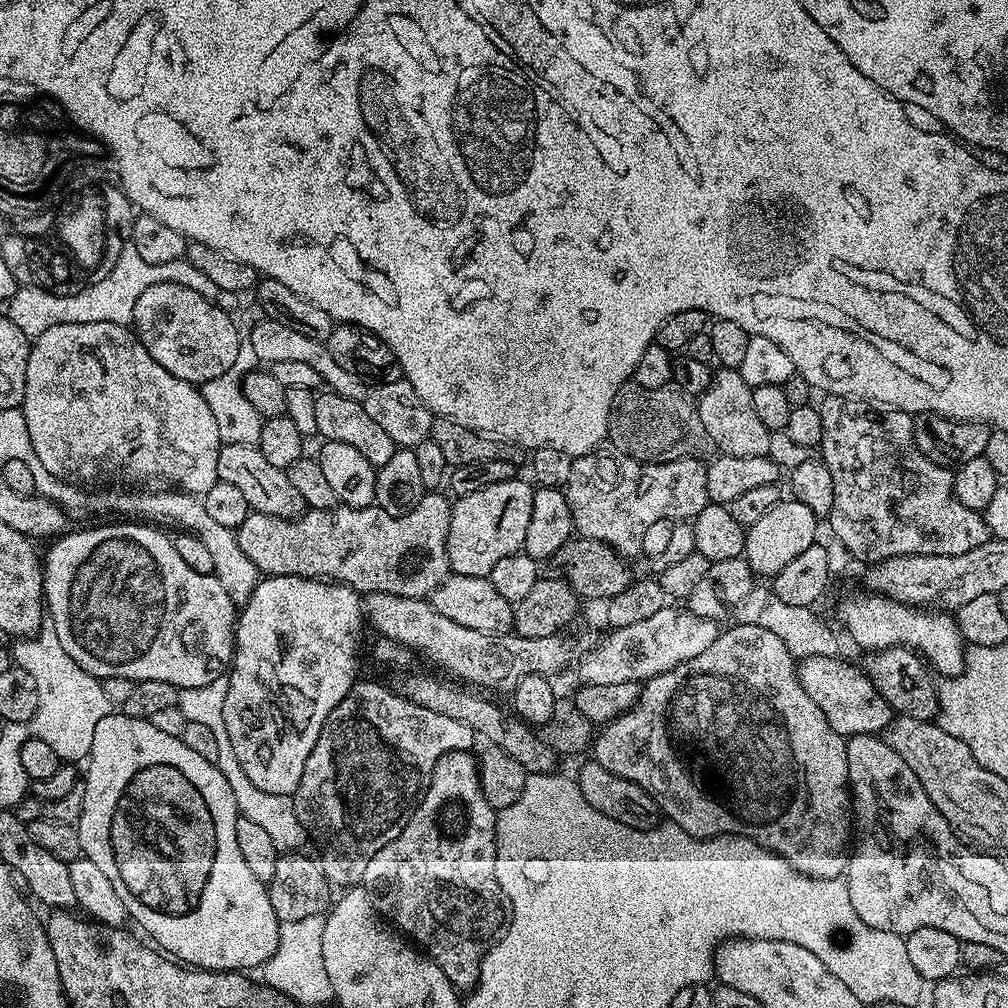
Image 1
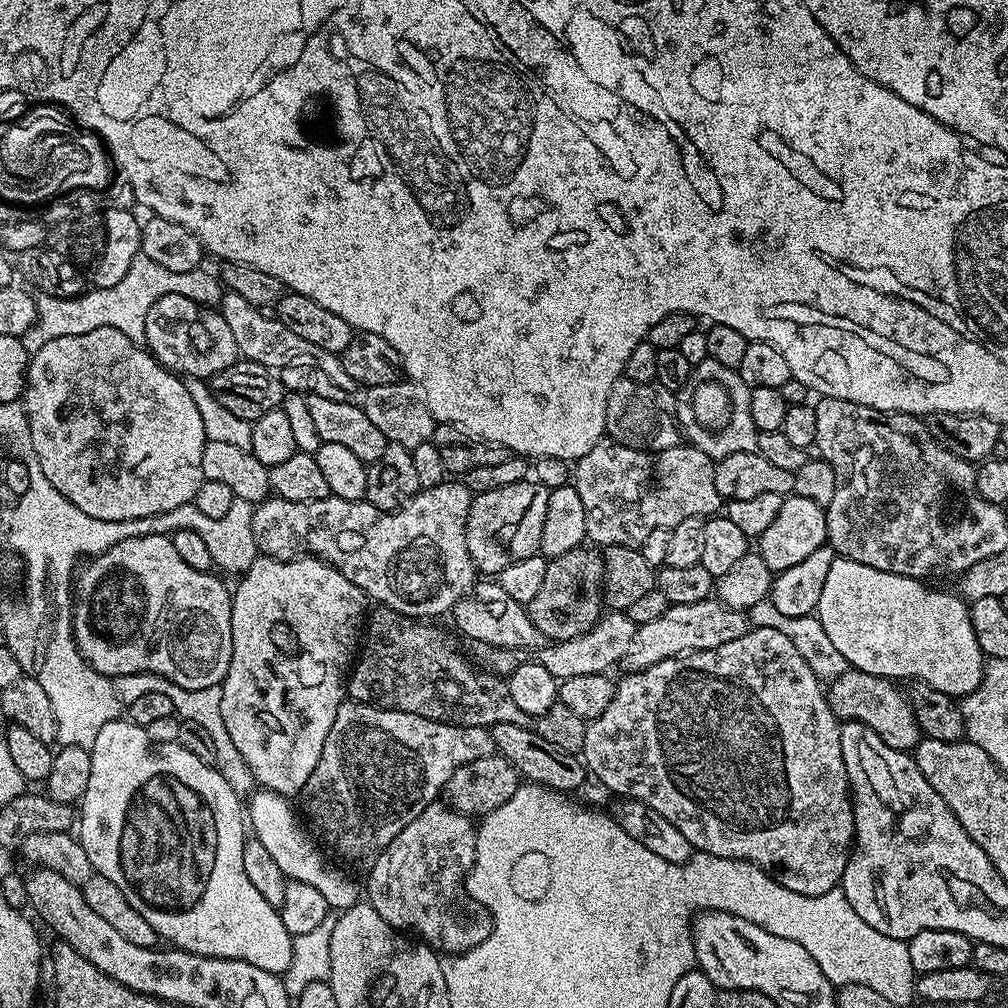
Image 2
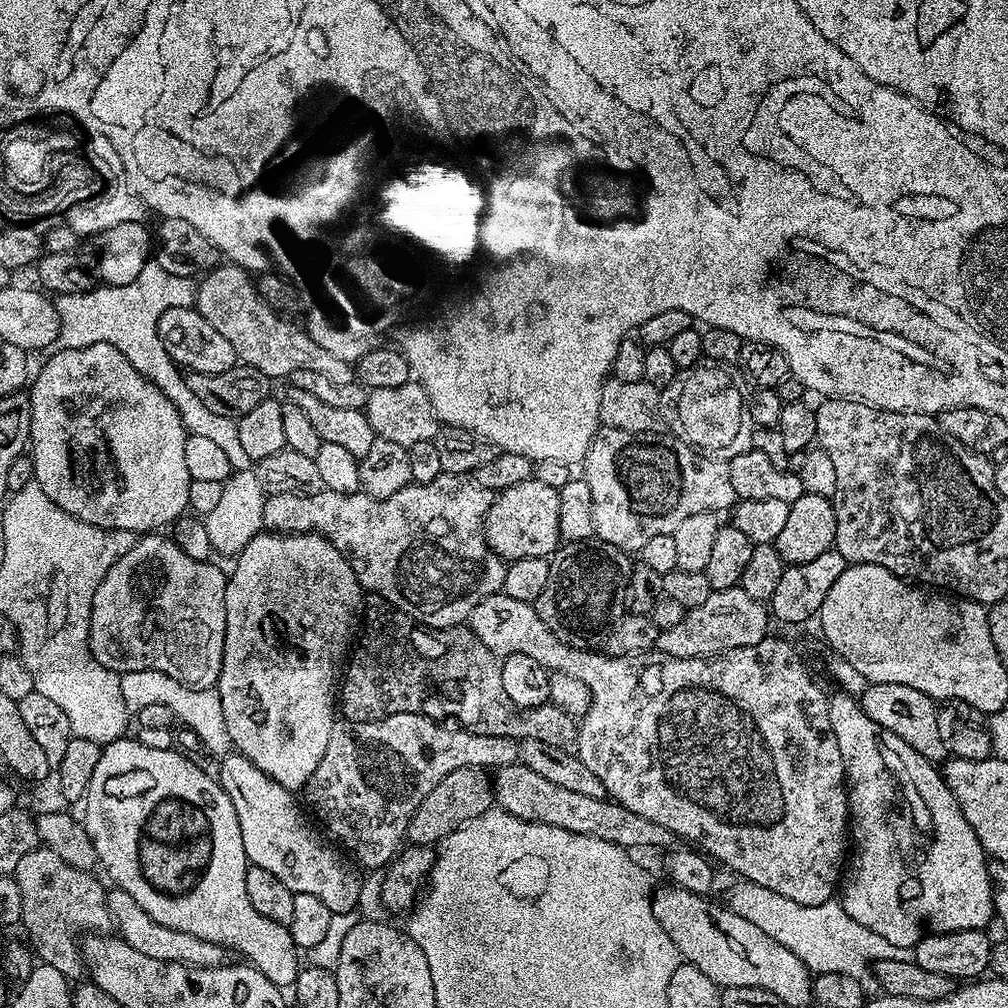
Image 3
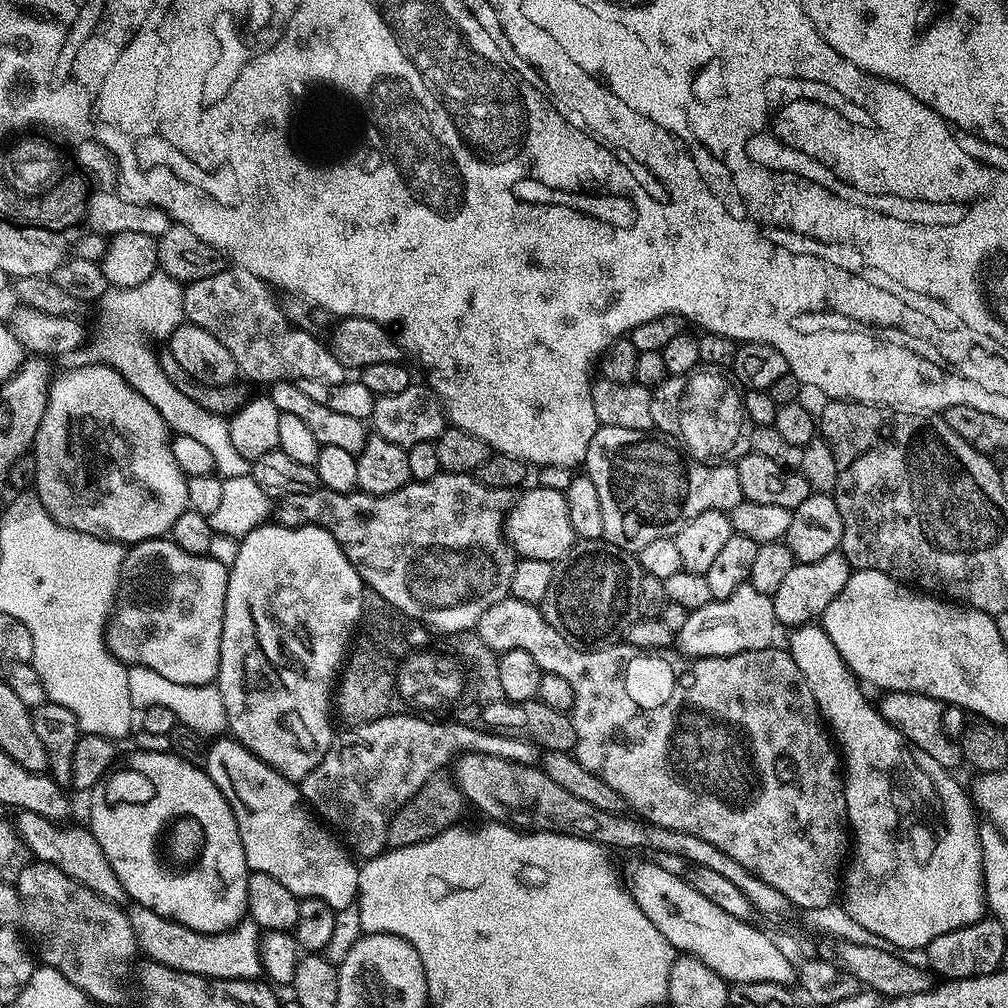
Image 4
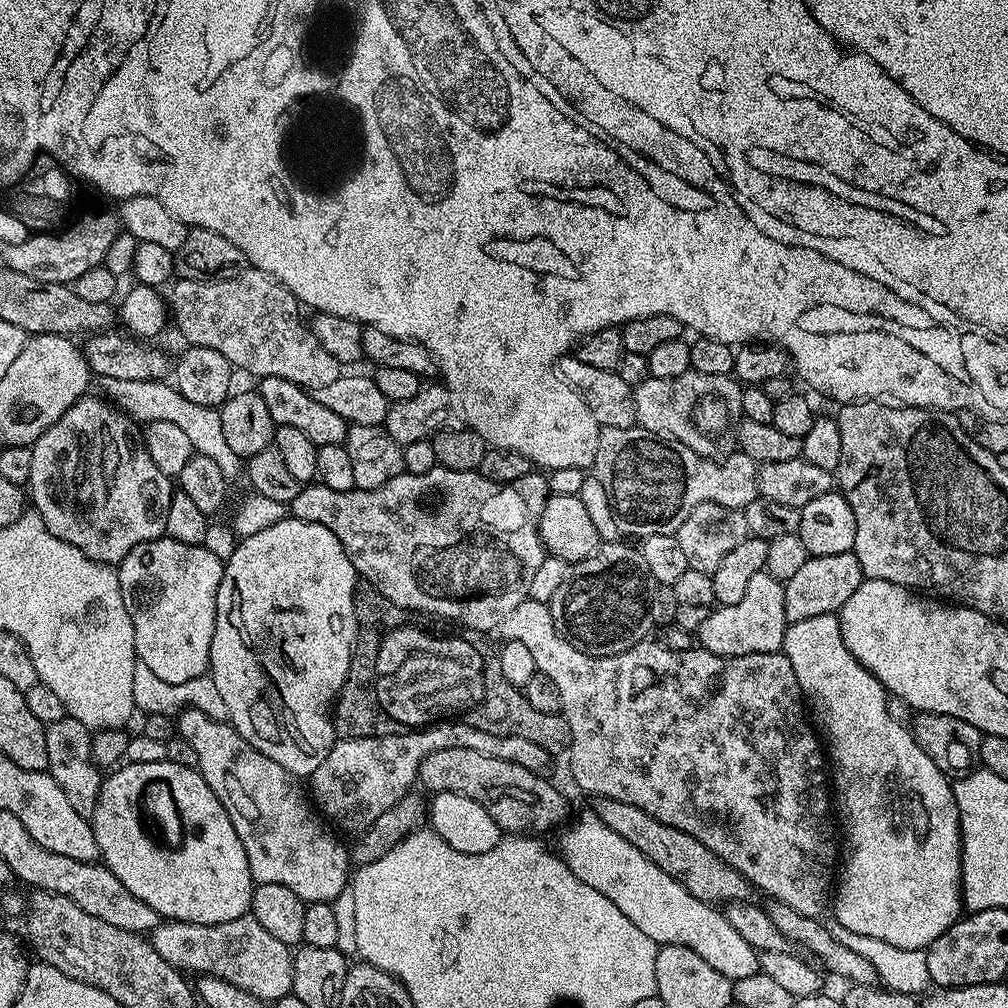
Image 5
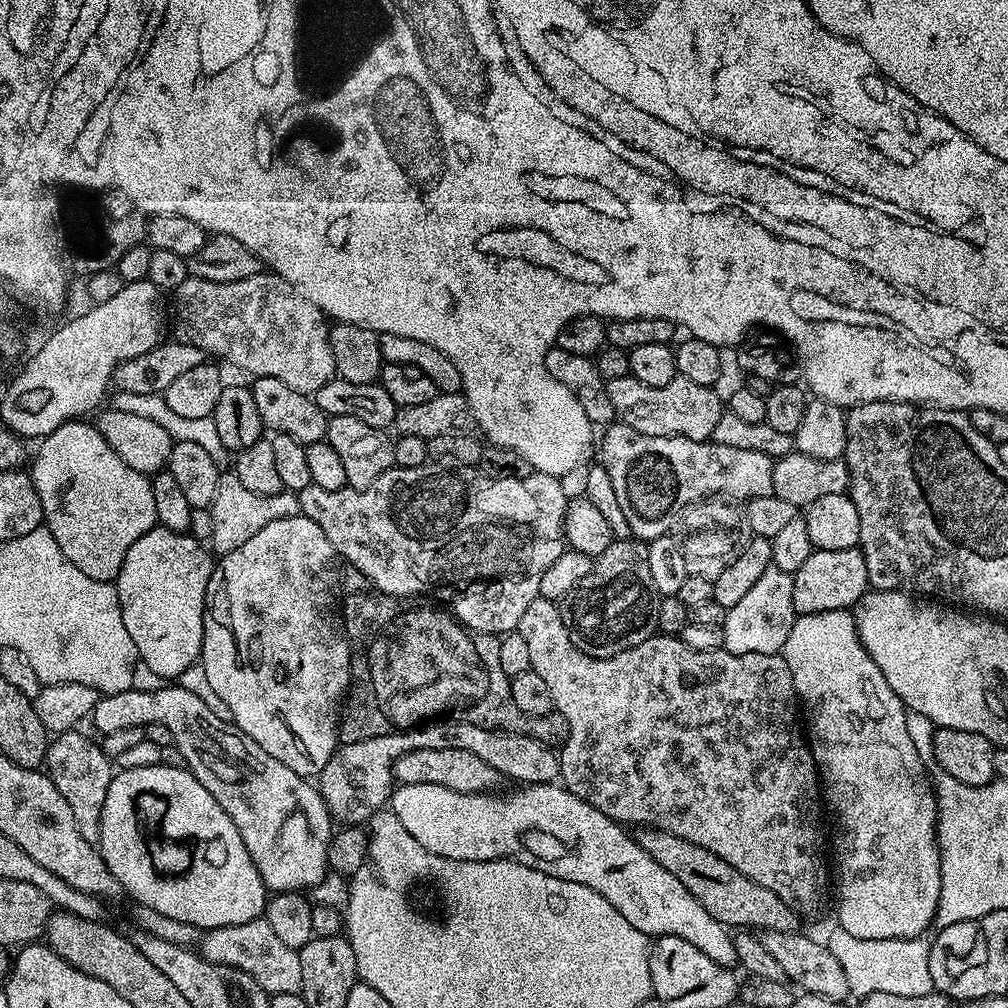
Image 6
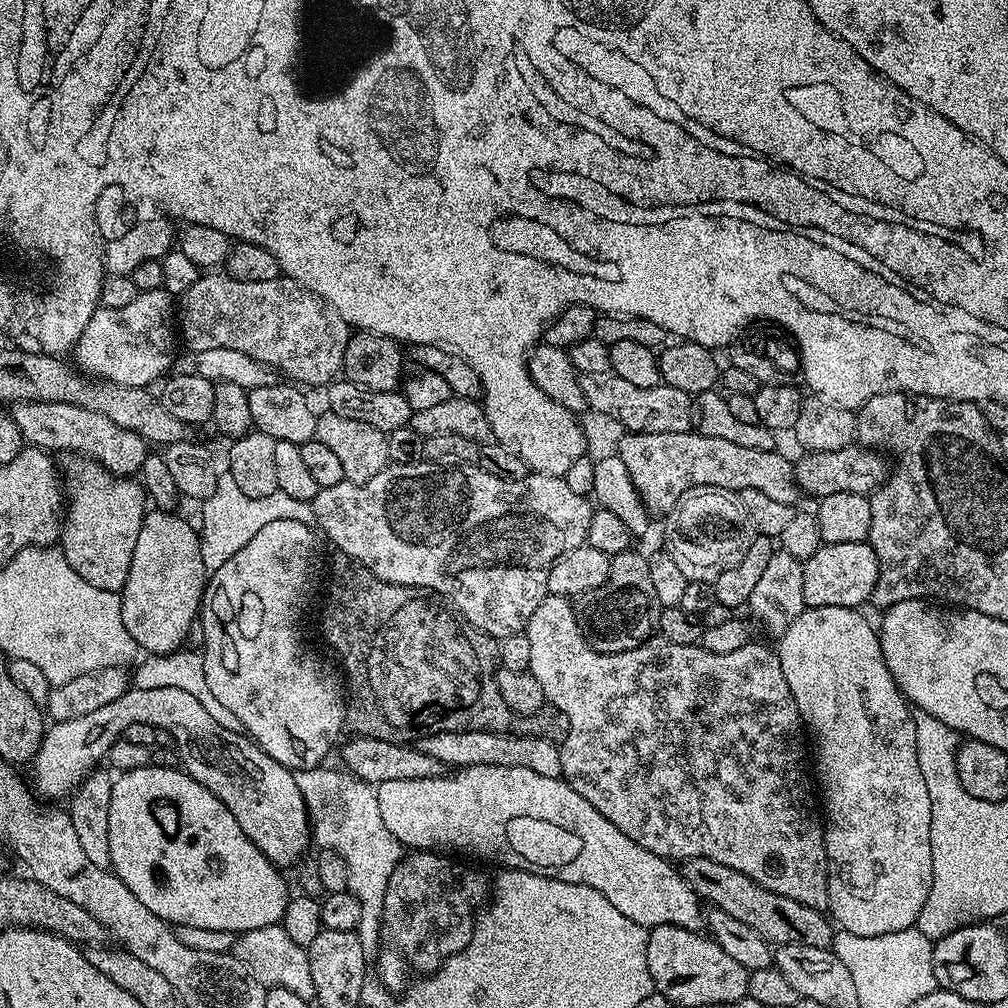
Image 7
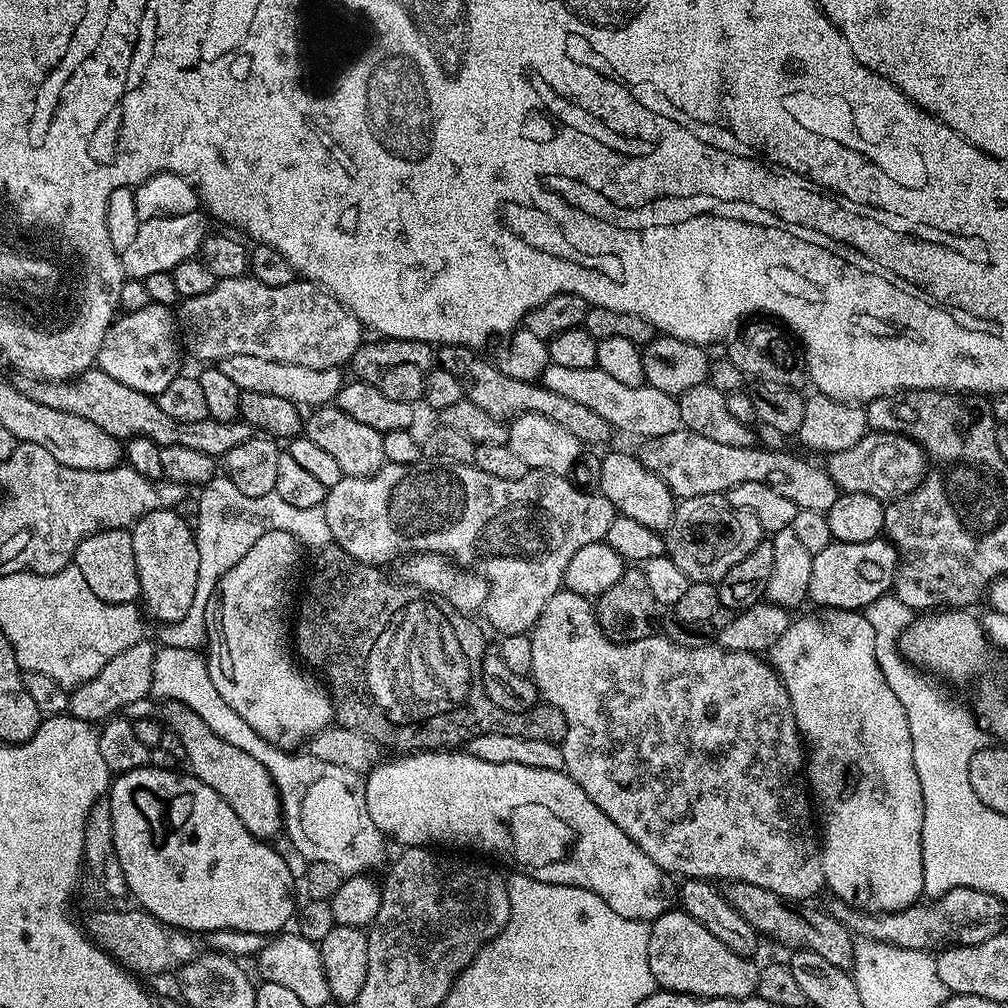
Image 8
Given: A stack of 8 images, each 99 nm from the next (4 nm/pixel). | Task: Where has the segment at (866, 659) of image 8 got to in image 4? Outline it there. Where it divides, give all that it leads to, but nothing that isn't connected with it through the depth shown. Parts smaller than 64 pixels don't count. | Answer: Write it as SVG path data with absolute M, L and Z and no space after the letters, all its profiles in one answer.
M819 623L802 624L799 628L791 629L787 651L792 653L794 662L798 662L798 670L802 670L802 678L806 678L806 686L810 686L810 694L816 703L816 711L820 713L823 723L830 729L835 743L838 745L839 755L842 757L842 779L844 781L844 801L846 802L846 824L850 829L850 859L846 864L846 871L842 876L842 900L846 905L846 911L850 919L856 924L862 925L866 930L876 933L876 939L880 942L889 940L891 947L896 950L924 950L931 940L946 934L950 930L965 928L981 919L986 912L986 901L984 898L983 868L980 858L980 831L976 824L977 809L974 801L964 788L955 780L949 769L938 766L930 754L918 750L908 742L908 739L886 718L882 718L879 707L875 703L866 700L860 689L860 680L849 670L848 664L838 654L838 646L830 642L830 634Z

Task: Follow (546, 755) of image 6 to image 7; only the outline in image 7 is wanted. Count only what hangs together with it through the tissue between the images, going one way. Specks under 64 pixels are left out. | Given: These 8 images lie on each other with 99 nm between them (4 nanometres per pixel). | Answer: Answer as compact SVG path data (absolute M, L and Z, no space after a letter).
M436 732L423 737L418 746L426 754L441 760L445 766L455 766L457 769L470 766L522 766L522 770L534 770L534 774L542 774L545 778L561 778L564 774L560 744L546 738L513 736L507 732Z

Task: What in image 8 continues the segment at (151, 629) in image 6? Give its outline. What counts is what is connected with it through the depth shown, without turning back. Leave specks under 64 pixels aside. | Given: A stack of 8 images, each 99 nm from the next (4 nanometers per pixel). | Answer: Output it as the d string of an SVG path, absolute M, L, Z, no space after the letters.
M163 508L147 512L132 525L132 545L134 562L138 566L140 583L139 599L144 600L142 608L149 617L165 624L182 619L190 609L197 589L198 546L196 534L191 523L180 517L179 511Z

